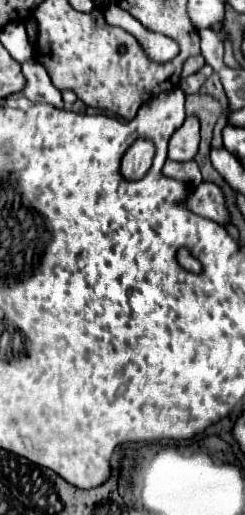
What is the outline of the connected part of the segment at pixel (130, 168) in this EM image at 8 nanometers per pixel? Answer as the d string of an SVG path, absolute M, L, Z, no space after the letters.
M136 139L122 157L120 173L126 179L140 179L152 165L154 143L150 139Z

